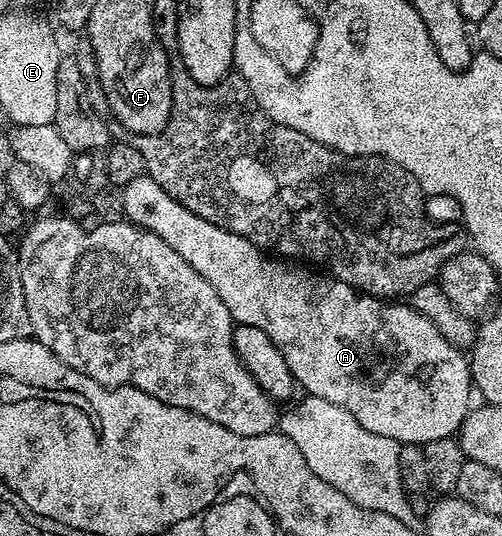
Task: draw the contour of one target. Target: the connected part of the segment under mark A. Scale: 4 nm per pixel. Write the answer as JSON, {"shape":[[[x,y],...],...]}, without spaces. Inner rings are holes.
{"shape":[[[147,174],[134,178],[134,182],[130,182],[122,189],[122,196],[124,196],[122,205],[125,217],[131,223],[145,228],[147,232],[158,234],[158,238],[162,238],[166,242],[166,246],[178,250],[178,254],[182,254],[182,258],[186,258],[188,265],[194,270],[198,270],[202,274],[202,278],[206,278],[206,282],[210,282],[210,286],[214,286],[214,290],[218,290],[218,298],[222,298],[222,302],[226,302],[226,310],[230,310],[236,324],[258,326],[258,330],[262,330],[268,335],[270,342],[274,342],[274,346],[282,354],[282,358],[286,358],[286,366],[290,366],[293,381],[299,387],[301,384],[307,395],[326,398],[326,402],[334,402],[334,406],[342,406],[342,410],[350,410],[350,414],[354,414],[354,418],[358,418],[358,422],[362,422],[362,426],[366,426],[366,430],[370,430],[370,434],[382,434],[382,438],[394,438],[401,445],[418,444],[423,446],[438,438],[455,437],[459,433],[460,423],[468,416],[470,405],[473,403],[473,401],[471,402],[472,396],[474,400],[469,357],[461,349],[446,342],[446,338],[442,338],[442,334],[438,334],[438,326],[434,326],[434,322],[422,318],[422,314],[418,314],[407,303],[385,302],[383,299],[357,292],[356,289],[350,287],[346,282],[336,279],[335,276],[327,274],[311,276],[308,273],[311,271],[307,267],[293,266],[291,263],[269,258],[246,238],[225,228],[214,226],[210,222],[206,222],[206,218],[198,218],[198,214],[186,210],[186,206],[182,206],[177,200],[170,198],[170,194],[166,194],[166,190],[162,190],[162,186],[158,186],[158,182],[154,182],[154,178]]]}

